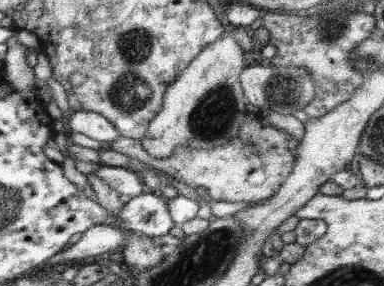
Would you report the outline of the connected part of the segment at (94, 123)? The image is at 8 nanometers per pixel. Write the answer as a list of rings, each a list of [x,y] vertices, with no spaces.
[[[89,111],[73,112],[69,115],[70,131],[83,133],[97,141],[115,141],[120,131],[113,126],[105,117]]]

